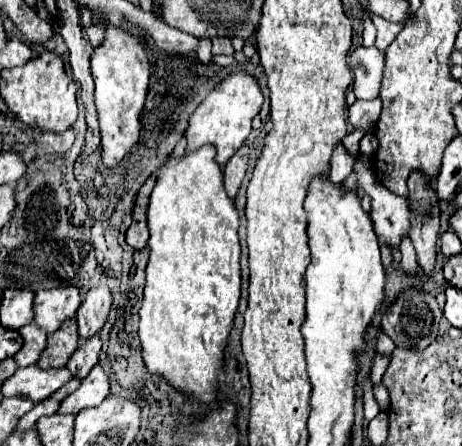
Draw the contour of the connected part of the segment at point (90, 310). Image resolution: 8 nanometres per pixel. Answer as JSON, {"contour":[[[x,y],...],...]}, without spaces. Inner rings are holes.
{"contour":[[[96,285],[86,291],[84,301],[76,311],[80,341],[96,335],[102,329],[102,325],[108,319],[110,307],[112,307],[112,293],[106,285]]]}

